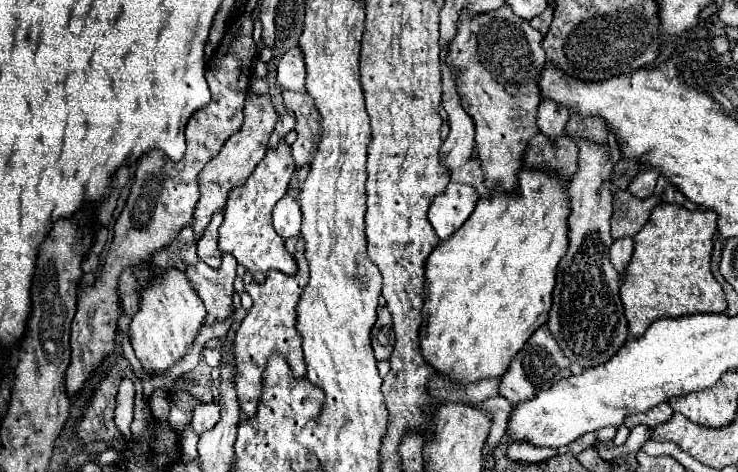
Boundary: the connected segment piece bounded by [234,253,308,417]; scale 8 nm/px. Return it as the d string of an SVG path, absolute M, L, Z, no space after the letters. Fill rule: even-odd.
M296 253L296 263L298 263L298 273L296 275L284 275L280 271L270 271L266 275L264 283L250 283L246 287L248 295L252 297L254 305L252 309L246 313L246 317L242 319L238 331L236 331L236 339L234 339L234 385L236 385L236 395L238 395L238 403L242 407L242 411L248 417L256 415L256 407L258 407L258 397L260 397L260 377L264 373L264 365L268 361L268 357L278 351L282 357L286 357L292 375L296 379L302 379L306 369L304 369L304 357L302 357L302 349L300 349L300 335L296 333L296 305L298 299L306 287L306 273L308 273L308 265L302 253Z

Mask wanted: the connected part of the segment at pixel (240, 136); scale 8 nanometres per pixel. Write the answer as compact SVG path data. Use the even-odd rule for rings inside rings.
M248 93L246 105L244 105L244 123L242 123L240 131L230 137L230 141L224 145L224 149L218 153L218 157L208 161L208 165L198 175L200 199L196 203L194 217L192 217L192 223L190 223L196 239L200 239L204 235L204 229L210 223L212 215L216 211L224 211L230 189L238 187L238 185L244 185L244 181L250 177L254 167L264 159L266 149L268 149L268 139L270 139L270 135L274 131L276 119L278 119L278 115L276 115L268 95Z

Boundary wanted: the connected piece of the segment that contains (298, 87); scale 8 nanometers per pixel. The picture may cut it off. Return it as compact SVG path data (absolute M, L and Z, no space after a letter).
M292 47L282 55L276 71L278 71L278 81L284 89L296 91L296 93L306 93L306 89L304 89L304 77L306 77L304 57L298 47Z

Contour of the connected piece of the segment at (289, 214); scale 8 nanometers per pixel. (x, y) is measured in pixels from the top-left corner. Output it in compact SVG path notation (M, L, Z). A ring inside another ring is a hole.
M286 195L274 207L274 229L276 229L276 233L284 239L296 237L296 235L300 235L300 221L302 221L302 213L300 213L298 201L294 197Z

